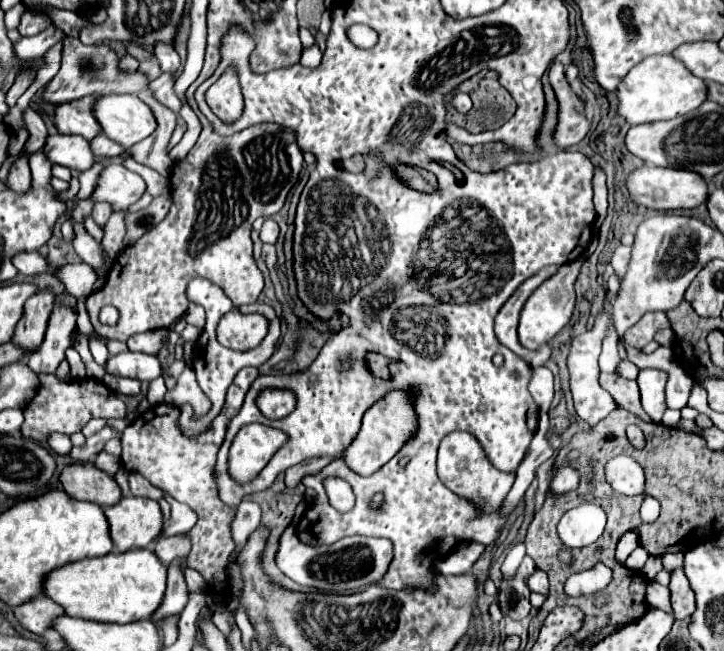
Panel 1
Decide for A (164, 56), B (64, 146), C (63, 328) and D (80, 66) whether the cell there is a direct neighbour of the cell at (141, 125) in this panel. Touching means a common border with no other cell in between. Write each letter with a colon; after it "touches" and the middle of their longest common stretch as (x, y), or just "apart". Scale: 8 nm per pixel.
A: apart
B: apart
C: apart
D: touches (117, 93)

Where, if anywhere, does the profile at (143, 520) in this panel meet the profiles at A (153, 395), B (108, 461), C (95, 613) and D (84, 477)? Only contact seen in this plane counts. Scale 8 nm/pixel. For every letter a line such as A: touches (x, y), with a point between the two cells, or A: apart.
A: apart
B: apart
C: touches (132, 548)
D: touches (114, 503)

